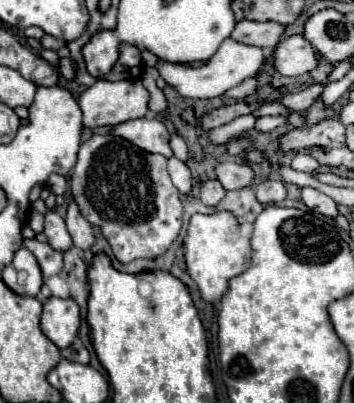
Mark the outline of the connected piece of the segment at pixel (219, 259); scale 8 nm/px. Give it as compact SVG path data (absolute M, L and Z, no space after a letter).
M218 211L212 215L192 215L186 239L184 239L184 257L186 269L206 303L218 303L226 291L228 281L244 273L250 265L250 241L240 235L240 225L236 217L228 211Z

